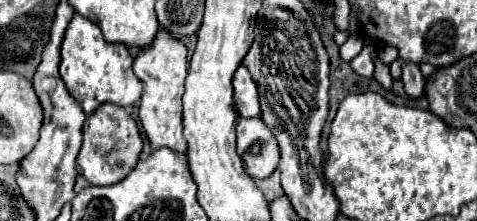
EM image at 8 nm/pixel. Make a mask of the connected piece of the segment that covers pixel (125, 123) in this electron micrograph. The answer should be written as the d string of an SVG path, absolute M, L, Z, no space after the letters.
M118 104L98 106L84 122L84 140L78 154L78 168L84 178L94 186L110 186L126 178L126 174L136 166L142 152L142 134L130 112Z

